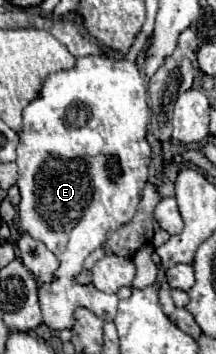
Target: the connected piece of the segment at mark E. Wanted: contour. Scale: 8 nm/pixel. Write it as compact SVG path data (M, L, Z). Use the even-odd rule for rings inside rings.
M130 50L126 58L108 56L84 56L76 58L76 66L48 74L38 98L24 108L24 128L20 132L18 158L20 168L20 232L28 232L32 238L42 240L60 260L56 280L40 286L42 322L52 330L64 330L74 326L72 312L80 306L92 310L106 322L116 318L118 296L96 290L92 284L78 286L74 276L82 272L86 256L106 242L110 230L130 222L138 202L142 198L144 184L148 182L150 144L146 142L146 126L150 120L150 108L146 104L146 86L136 66L136 50Z

